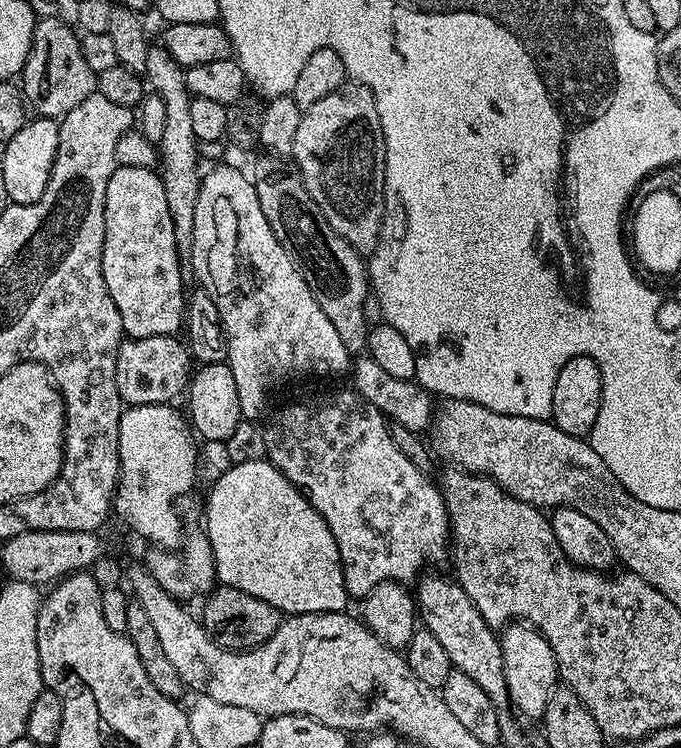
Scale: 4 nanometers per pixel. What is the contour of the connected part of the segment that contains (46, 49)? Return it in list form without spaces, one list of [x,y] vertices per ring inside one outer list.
[[[39,17],[34,26],[34,38],[30,42],[30,54],[22,73],[22,95],[37,117],[63,118],[78,102],[86,102],[97,91],[98,73],[86,66],[82,54],[81,37],[77,29],[58,18]]]

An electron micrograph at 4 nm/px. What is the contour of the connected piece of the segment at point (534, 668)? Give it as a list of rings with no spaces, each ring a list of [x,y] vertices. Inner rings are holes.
[[[513,622],[507,625],[499,633],[499,637],[502,646],[504,677],[511,707],[525,721],[527,721],[526,719],[539,721],[544,715],[548,700],[552,698],[558,688],[558,669],[554,650],[538,629],[524,622]]]

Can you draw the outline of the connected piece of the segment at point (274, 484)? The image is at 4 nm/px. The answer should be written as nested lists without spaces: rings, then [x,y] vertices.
[[[268,459],[233,464],[225,472],[219,473],[215,479],[217,480],[213,482],[212,489],[208,492],[208,505],[204,508],[204,525],[202,525],[202,528],[212,547],[216,562],[216,578],[221,585],[242,590],[246,594],[274,606],[281,614],[301,616],[302,614],[318,614],[319,612],[342,612],[349,607],[347,604],[350,603],[350,597],[342,574],[338,542],[334,542],[334,534],[330,530],[330,526],[322,518],[322,514],[318,514],[318,510],[314,510],[311,502]]]

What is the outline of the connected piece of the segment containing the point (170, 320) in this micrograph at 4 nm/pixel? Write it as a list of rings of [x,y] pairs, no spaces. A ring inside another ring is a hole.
[[[117,166],[106,182],[104,203],[104,245],[102,246],[102,278],[106,278],[106,290],[118,306],[125,337],[154,338],[176,336],[186,322],[186,291],[184,272],[174,242],[174,221],[170,218],[170,205],[166,202],[166,190],[160,181],[160,172],[138,166]]]

